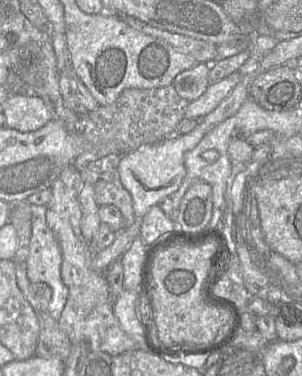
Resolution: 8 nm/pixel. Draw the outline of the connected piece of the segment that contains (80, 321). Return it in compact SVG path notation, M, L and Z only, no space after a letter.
M72 163L65 166L50 187L52 196L46 204L46 222L60 246L61 278L69 290L67 302L58 319L59 326L71 344L87 341L90 351L118 355L141 349L138 342L121 328L114 314L105 273L96 272L91 266L93 252L82 236L82 211L78 201L83 182L80 171Z

